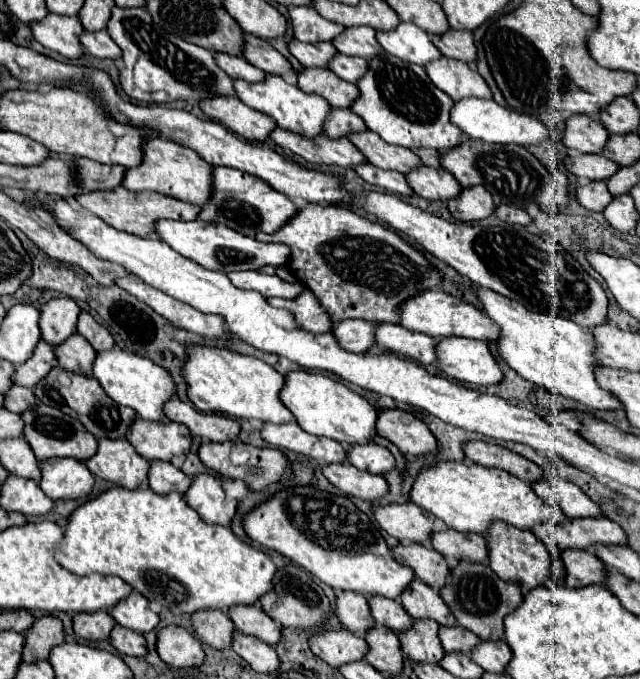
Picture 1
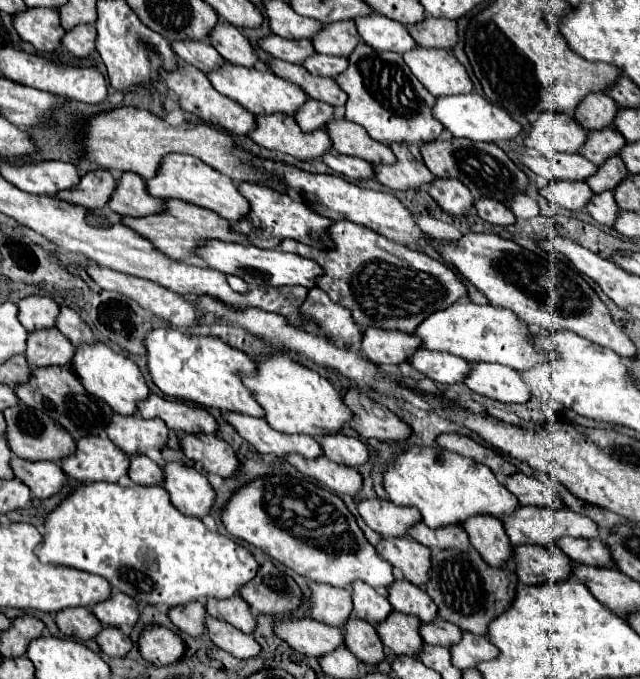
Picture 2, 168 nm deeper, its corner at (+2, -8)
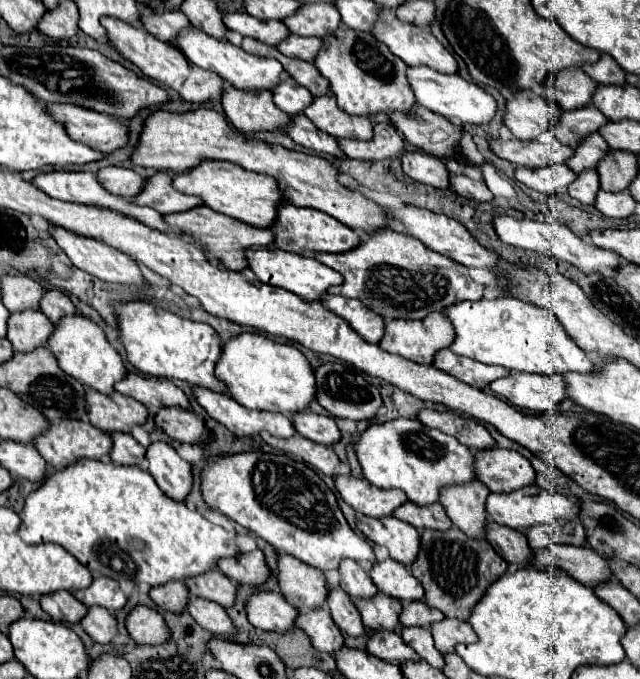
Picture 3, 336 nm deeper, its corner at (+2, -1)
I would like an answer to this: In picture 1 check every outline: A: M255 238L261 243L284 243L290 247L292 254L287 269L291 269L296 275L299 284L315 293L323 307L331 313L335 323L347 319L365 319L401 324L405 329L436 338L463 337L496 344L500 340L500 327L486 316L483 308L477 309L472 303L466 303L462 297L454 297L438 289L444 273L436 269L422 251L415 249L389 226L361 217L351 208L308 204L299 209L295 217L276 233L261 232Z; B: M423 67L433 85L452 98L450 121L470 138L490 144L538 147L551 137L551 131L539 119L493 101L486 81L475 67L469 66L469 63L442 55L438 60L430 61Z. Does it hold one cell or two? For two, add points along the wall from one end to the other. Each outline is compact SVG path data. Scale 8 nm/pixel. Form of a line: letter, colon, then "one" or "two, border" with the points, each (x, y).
A: two, border (437, 289), (419, 292), (405, 301), (396, 310), (400, 323)
B: two, border (491, 98), (463, 96), (453, 102)

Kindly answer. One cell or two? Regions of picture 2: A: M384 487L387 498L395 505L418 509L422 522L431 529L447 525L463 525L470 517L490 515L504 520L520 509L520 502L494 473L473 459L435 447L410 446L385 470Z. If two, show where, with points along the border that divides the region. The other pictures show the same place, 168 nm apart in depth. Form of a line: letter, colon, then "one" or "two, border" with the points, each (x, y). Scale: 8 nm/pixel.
A: one

